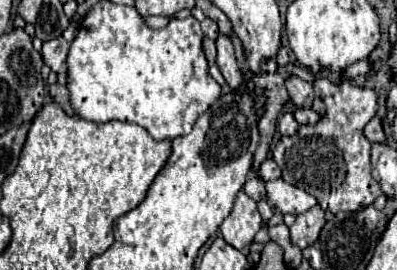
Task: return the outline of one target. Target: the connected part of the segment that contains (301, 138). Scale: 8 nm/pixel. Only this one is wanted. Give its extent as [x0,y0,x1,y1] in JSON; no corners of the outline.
[281,77,381,211]

